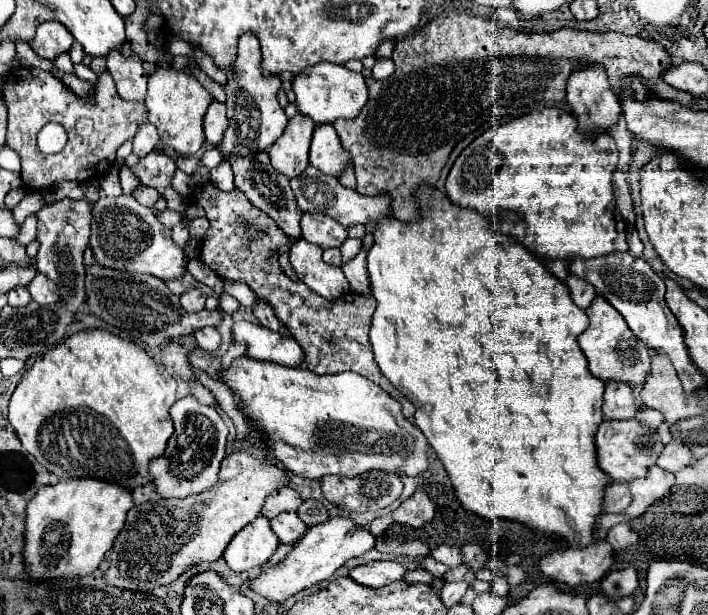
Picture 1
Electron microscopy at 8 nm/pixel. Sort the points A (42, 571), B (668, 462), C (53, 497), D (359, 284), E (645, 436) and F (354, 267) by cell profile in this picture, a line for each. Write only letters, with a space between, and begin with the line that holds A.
A C
B
D F
E

